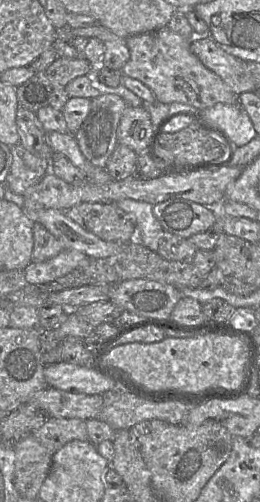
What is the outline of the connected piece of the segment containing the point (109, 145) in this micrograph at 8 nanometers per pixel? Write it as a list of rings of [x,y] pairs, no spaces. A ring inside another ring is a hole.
[[[115,94],[91,99],[90,112],[74,135],[78,146],[94,166],[105,168],[118,144],[117,128],[127,103]]]

